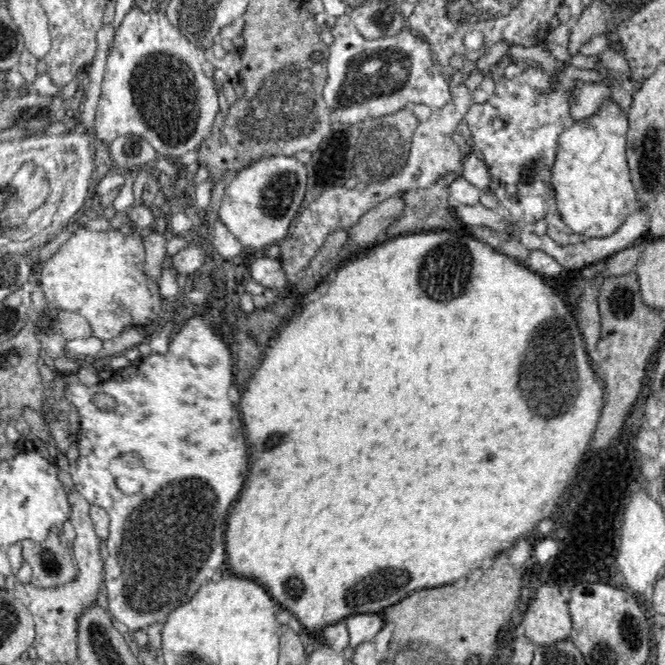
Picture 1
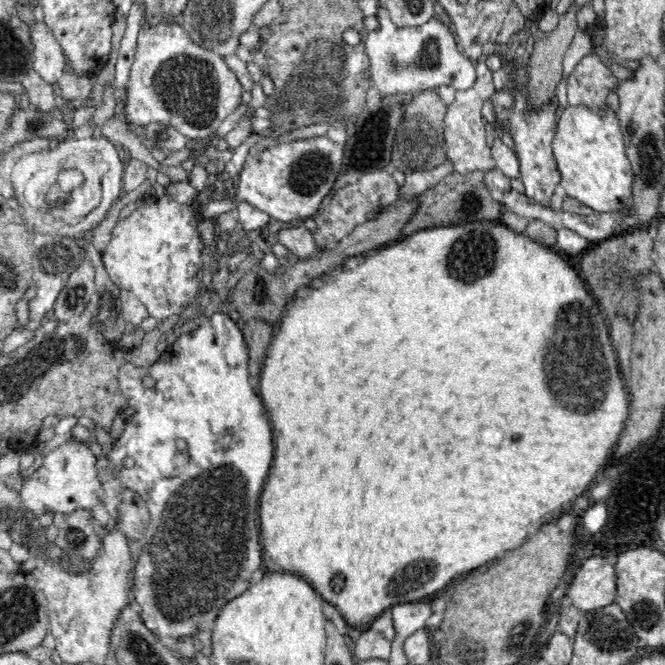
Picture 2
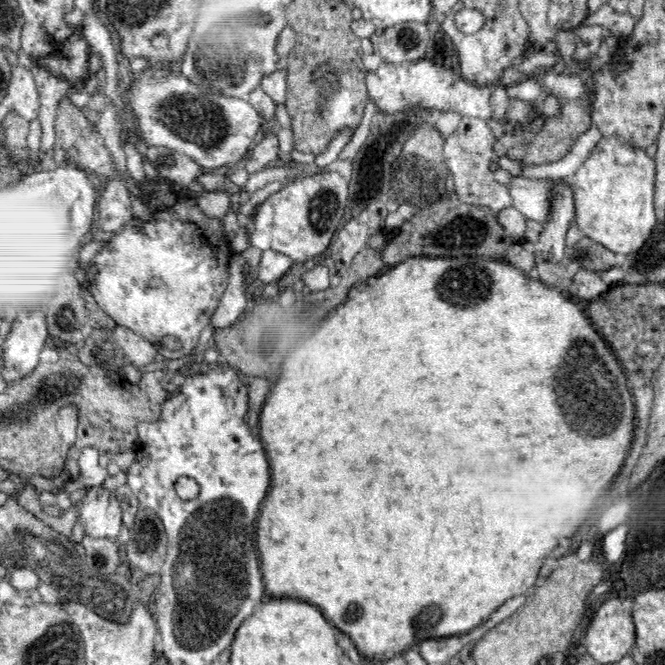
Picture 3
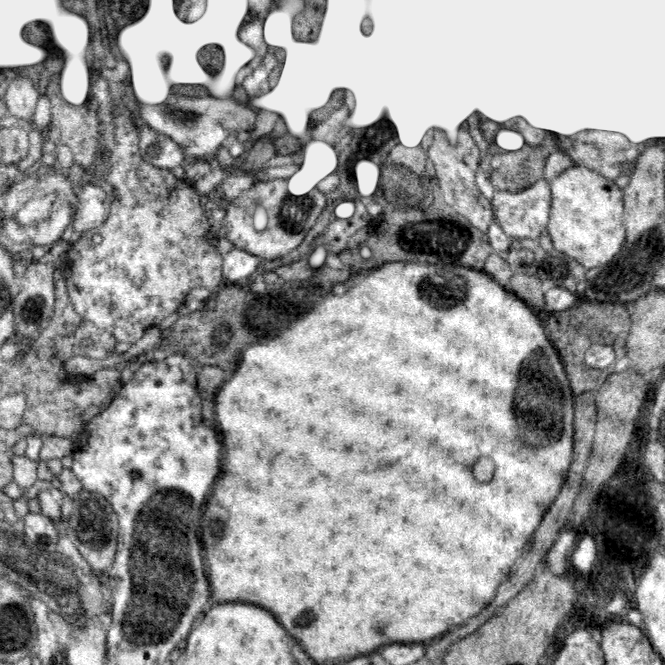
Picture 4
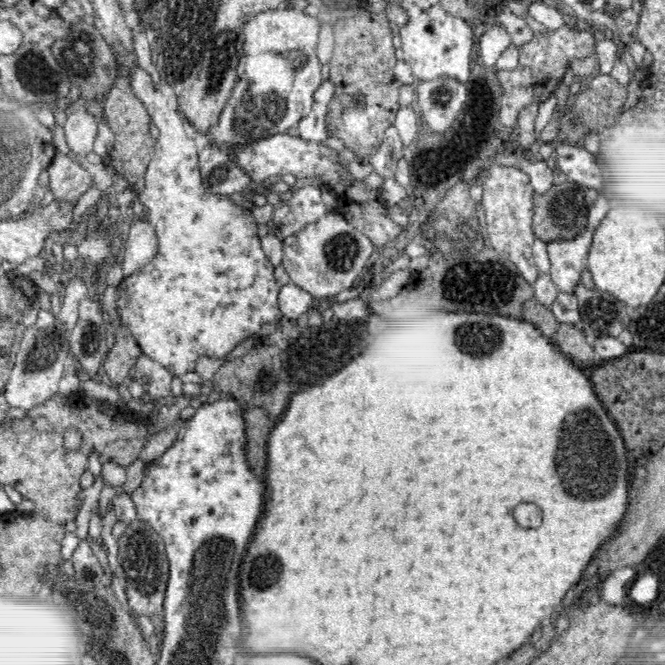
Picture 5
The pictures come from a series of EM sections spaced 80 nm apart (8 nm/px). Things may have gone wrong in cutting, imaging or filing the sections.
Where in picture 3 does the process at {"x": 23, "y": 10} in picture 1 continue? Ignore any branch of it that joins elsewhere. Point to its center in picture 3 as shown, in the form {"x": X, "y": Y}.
{"x": 22, "y": 90}

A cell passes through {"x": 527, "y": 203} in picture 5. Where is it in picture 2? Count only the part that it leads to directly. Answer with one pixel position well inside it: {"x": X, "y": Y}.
{"x": 466, "y": 139}

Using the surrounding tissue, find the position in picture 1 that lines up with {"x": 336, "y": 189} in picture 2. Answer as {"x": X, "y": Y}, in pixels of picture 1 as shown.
{"x": 307, "y": 213}

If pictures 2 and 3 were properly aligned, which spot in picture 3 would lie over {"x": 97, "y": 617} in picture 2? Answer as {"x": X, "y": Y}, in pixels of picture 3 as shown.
{"x": 127, "y": 644}

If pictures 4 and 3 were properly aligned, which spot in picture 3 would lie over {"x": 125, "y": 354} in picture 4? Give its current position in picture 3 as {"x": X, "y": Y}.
{"x": 174, "y": 369}

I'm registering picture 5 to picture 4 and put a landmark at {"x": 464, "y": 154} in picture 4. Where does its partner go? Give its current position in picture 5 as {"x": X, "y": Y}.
{"x": 511, "y": 189}

